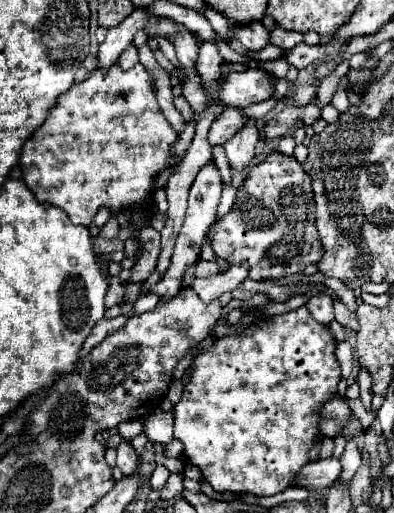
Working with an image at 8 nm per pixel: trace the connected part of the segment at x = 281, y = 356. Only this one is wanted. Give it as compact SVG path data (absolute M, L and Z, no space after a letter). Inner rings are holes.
M299 307L295 311L275 315L275 323L267 323L267 327L247 327L241 335L221 337L221 339L215 341L213 347L209 347L201 355L197 355L197 359L193 361L193 375L191 375L189 383L185 385L185 389L183 389L181 401L173 409L173 415L175 415L175 437L179 441L183 441L183 447L185 447L183 455L187 457L187 461L191 461L193 465L197 465L201 469L203 477L207 479L207 483L215 491L275 495L275 493L287 489L291 479L295 477L295 473L309 461L309 449L315 443L315 439L321 435L319 429L317 429L313 411L319 409L319 403L325 403L327 399L331 399L337 393L339 377L341 377L341 369L339 369L337 359L335 359L335 339L331 337L327 325L315 323L315 319L311 319L311 313L307 311L307 307Z

